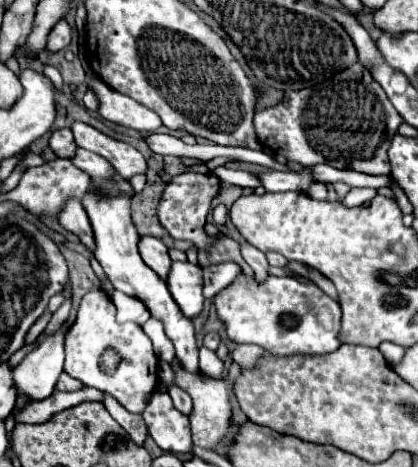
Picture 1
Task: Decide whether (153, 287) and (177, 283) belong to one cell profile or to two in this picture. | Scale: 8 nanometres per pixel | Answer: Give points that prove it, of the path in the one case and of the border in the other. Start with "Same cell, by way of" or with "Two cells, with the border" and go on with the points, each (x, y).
Two cells, with the border (166, 281), (172, 298), (174, 298), (180, 310), (184, 313), (184, 316), (194, 320)

